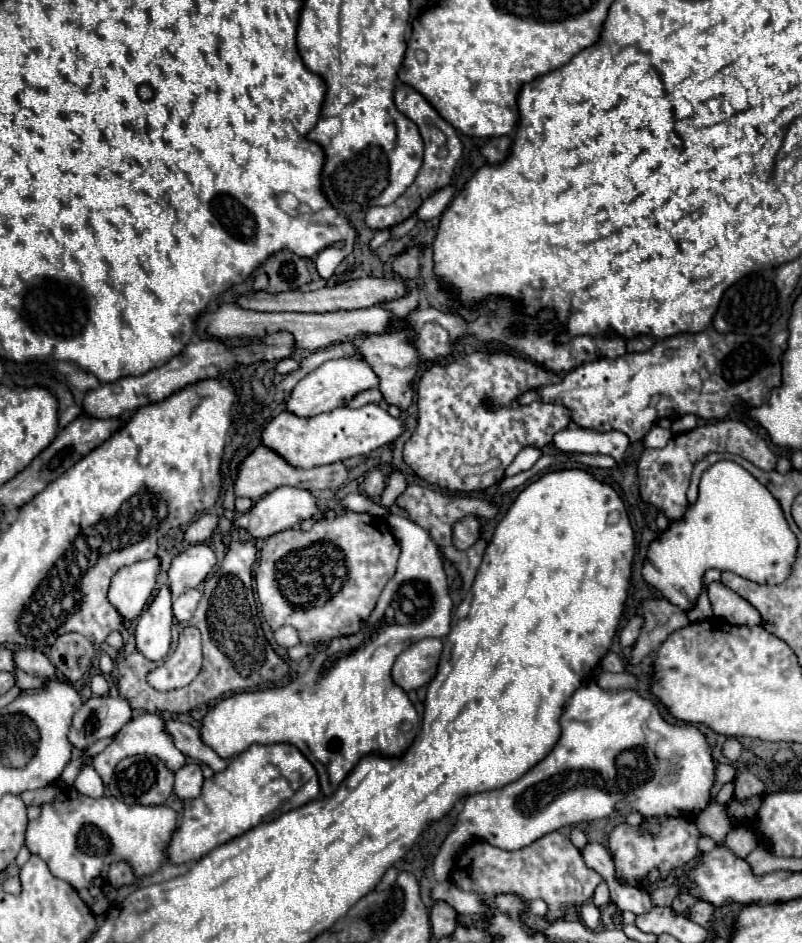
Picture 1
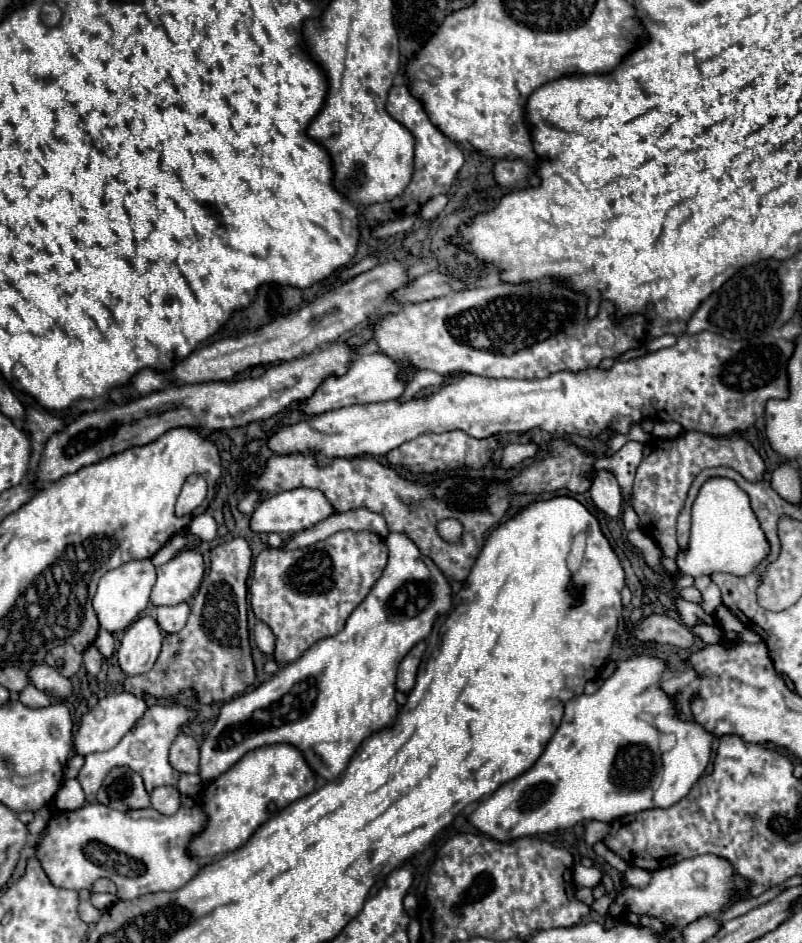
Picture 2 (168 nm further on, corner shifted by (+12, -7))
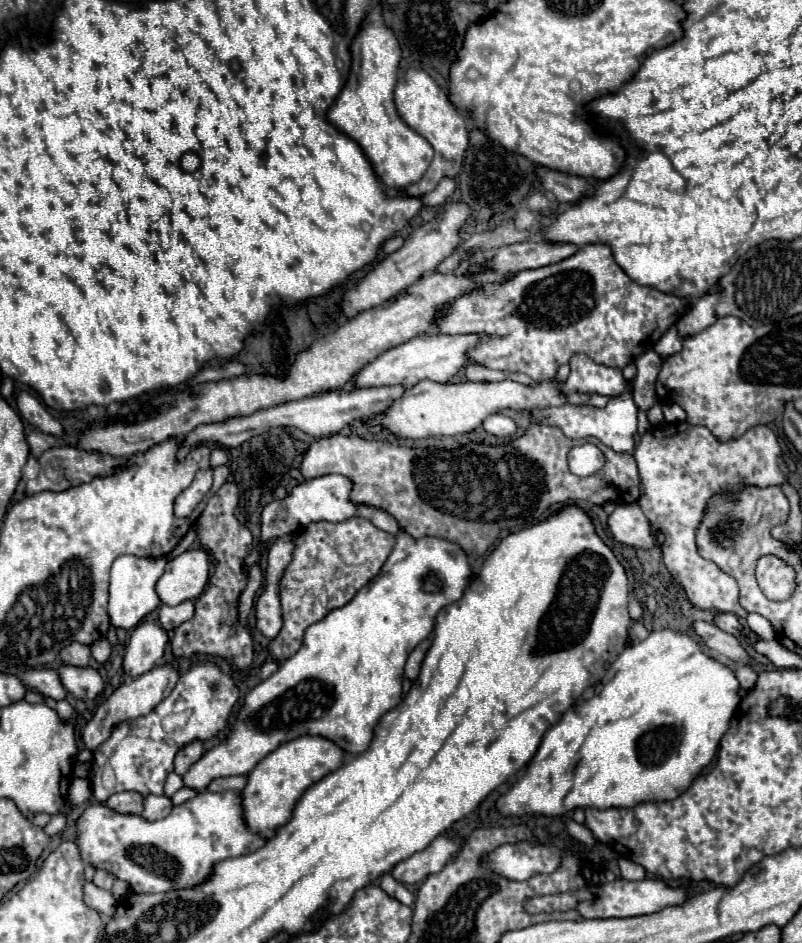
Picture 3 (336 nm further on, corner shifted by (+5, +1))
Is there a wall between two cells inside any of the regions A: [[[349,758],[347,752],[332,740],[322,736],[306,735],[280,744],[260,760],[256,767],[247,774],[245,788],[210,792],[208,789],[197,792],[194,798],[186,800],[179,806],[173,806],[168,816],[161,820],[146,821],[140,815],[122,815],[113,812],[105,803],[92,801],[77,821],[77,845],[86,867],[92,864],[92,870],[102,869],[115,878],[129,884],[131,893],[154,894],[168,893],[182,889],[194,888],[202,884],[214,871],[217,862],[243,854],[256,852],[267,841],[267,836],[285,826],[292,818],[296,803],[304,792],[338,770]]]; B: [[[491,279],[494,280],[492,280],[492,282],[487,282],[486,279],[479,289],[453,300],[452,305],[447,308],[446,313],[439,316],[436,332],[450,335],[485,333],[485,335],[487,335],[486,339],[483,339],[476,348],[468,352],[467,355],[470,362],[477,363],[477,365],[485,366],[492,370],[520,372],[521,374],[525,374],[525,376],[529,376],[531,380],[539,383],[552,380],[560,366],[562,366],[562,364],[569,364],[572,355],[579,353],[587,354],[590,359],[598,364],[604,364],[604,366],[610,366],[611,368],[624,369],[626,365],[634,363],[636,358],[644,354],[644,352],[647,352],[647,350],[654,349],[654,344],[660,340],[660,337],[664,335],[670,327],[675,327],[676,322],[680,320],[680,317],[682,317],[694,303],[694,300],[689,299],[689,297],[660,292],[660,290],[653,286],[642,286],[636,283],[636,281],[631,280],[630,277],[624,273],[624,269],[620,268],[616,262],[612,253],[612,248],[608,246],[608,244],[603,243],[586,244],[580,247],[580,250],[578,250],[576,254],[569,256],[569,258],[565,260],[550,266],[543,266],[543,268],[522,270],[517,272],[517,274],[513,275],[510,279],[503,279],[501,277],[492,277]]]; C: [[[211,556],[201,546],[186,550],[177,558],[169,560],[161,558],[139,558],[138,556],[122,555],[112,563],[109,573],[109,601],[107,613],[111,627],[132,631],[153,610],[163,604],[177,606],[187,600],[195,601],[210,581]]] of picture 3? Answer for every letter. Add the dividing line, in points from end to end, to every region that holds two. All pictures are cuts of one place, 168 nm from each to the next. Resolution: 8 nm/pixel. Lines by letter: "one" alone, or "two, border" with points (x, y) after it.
A: two, border (241, 791), (241, 805), (245, 822), (254, 832), (259, 832), (266, 836)
B: one
C: two, border (169, 561), (165, 564), (163, 572), (155, 582), (154, 587), (161, 604)

